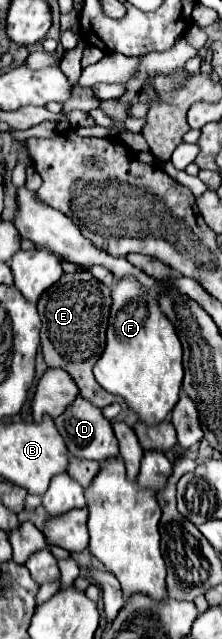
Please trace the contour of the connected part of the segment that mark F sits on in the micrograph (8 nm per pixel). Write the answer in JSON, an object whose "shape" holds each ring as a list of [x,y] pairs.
{"shape":[[[132,276],[116,280],[112,286],[106,350],[94,366],[94,376],[106,392],[122,396],[146,424],[162,422],[178,402],[184,378],[182,344],[156,298]]]}

